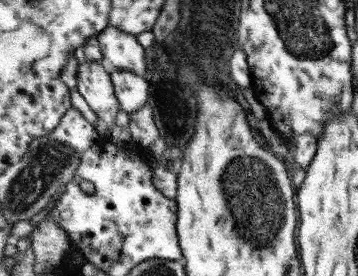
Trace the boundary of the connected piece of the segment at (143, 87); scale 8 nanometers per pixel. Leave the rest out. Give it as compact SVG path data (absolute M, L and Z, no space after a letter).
M111 69L111 75L121 109L128 115L148 104L150 82L146 81L142 75L133 71L116 69Z

